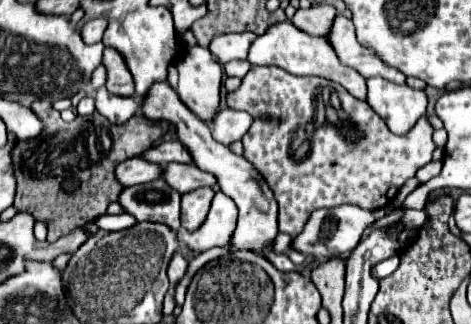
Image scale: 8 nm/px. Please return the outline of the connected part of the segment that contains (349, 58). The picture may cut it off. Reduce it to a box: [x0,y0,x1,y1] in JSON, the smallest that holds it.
[328,16,407,84]

